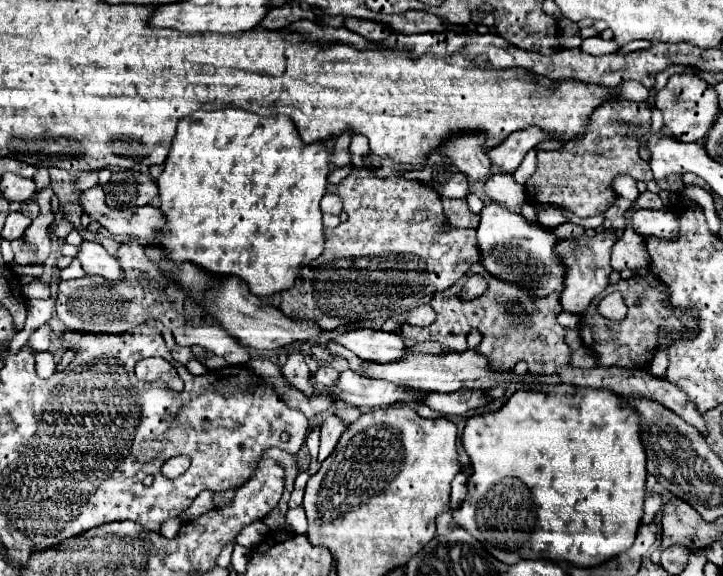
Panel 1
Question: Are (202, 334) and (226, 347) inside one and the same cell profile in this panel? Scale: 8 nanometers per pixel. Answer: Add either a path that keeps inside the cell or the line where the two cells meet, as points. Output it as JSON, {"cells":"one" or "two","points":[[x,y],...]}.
{"cells":"one","points":[[213,341]]}

